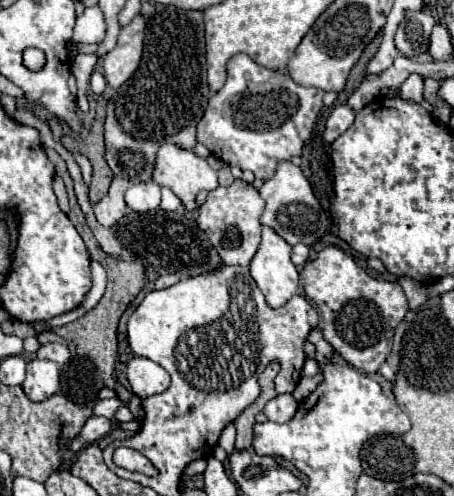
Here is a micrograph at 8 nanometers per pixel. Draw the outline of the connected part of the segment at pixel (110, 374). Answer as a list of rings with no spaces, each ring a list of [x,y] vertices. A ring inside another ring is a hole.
[[[44,149],[48,159],[56,165],[56,175],[64,179],[66,183],[66,191],[68,191],[68,199],[70,199],[70,213],[68,213],[68,219],[74,223],[74,227],[78,229],[80,237],[84,239],[86,247],[88,247],[88,253],[94,261],[102,261],[106,273],[108,273],[108,289],[104,293],[104,297],[100,299],[100,303],[90,309],[84,317],[80,317],[78,321],[74,323],[68,323],[68,325],[62,325],[58,329],[54,329],[60,337],[66,339],[68,343],[68,349],[72,353],[72,357],[68,359],[66,365],[62,365],[62,373],[60,373],[60,383],[62,387],[66,387],[66,397],[74,403],[86,403],[86,401],[92,401],[98,397],[98,391],[102,387],[112,387],[116,383],[116,375],[114,375],[114,361],[116,361],[116,349],[118,349],[118,339],[116,339],[116,327],[118,327],[118,321],[120,321],[120,315],[126,311],[128,303],[138,295],[138,291],[142,289],[144,285],[144,267],[140,261],[124,261],[120,257],[104,257],[106,253],[100,249],[100,245],[96,243],[90,227],[86,225],[84,221],[84,215],[76,203],[76,197],[74,197],[74,191],[72,191],[72,179],[68,175],[68,169],[66,169],[66,163],[64,159],[52,151],[52,149]]]

